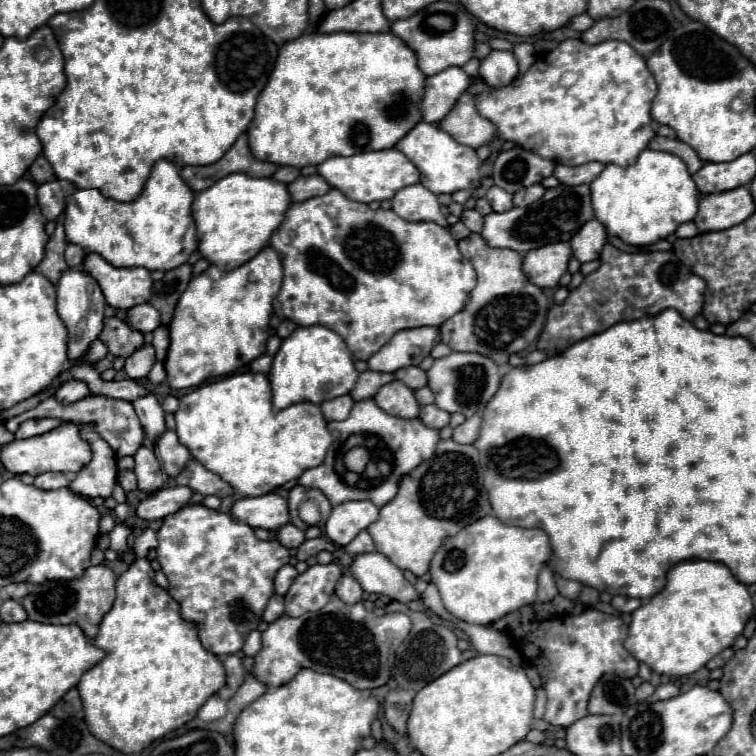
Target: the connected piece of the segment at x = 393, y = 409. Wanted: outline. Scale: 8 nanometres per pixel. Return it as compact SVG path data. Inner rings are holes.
M398 380L382 386L376 392L374 402L378 404L378 408L382 408L390 416L416 418L418 412L420 412L420 406L418 406L418 402L414 398L414 392L408 386L404 386L402 382L398 382Z

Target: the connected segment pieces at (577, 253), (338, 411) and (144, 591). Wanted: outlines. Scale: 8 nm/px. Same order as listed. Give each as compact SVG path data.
M588 220L570 240L572 254L578 262L596 260L606 244L606 228L598 220Z
M346 394L346 396L338 396L334 400L326 400L320 404L320 410L324 414L324 418L330 422L330 420L346 420L346 416L350 414L350 408L352 408L354 400Z
M138 558L116 580L116 602L102 618L94 644L102 648L106 656L78 682L84 722L92 736L122 754L138 754L154 740L190 722L198 708L226 684L226 672L220 660L202 648L196 628L180 618L178 604L172 600L172 596L154 584L148 558Z

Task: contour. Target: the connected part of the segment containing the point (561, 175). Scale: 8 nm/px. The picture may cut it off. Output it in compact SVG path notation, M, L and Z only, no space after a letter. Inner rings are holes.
M588 162L588 164L582 164L582 166L556 164L554 176L556 176L562 184L578 186L578 184L590 184L590 182L602 172L602 168L604 168L604 164L600 164L600 162Z

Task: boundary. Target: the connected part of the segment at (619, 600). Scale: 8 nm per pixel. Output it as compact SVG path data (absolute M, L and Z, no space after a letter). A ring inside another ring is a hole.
M614 596L610 604L612 604L612 608L618 610L618 612L634 612L634 610L642 604L642 600L634 600L634 598L630 598L630 596Z

